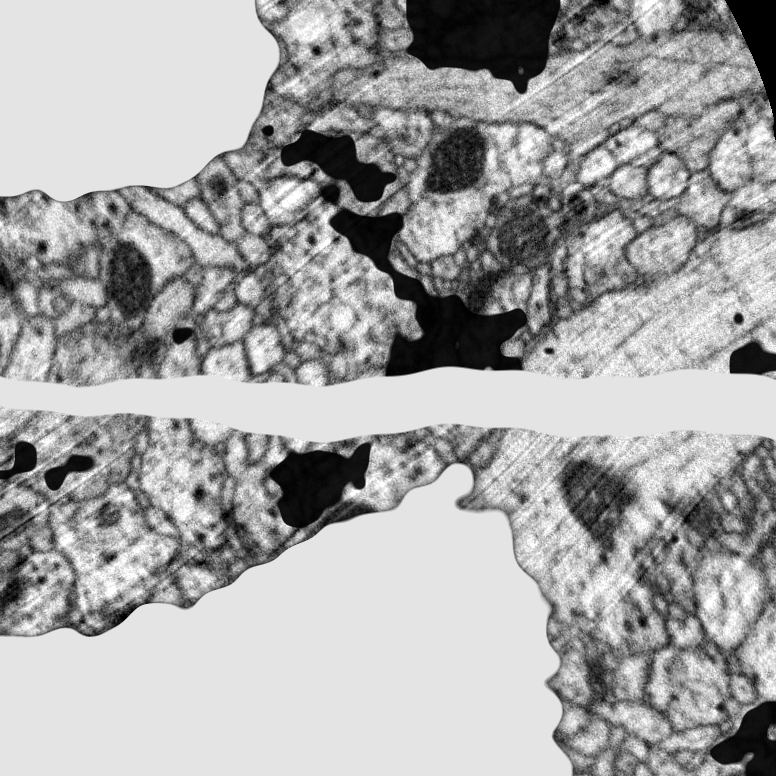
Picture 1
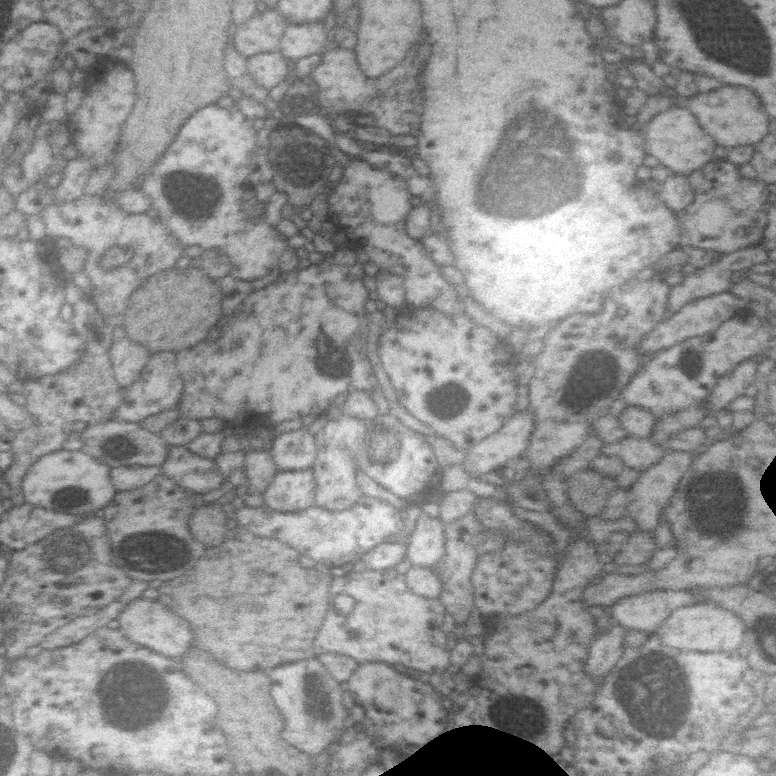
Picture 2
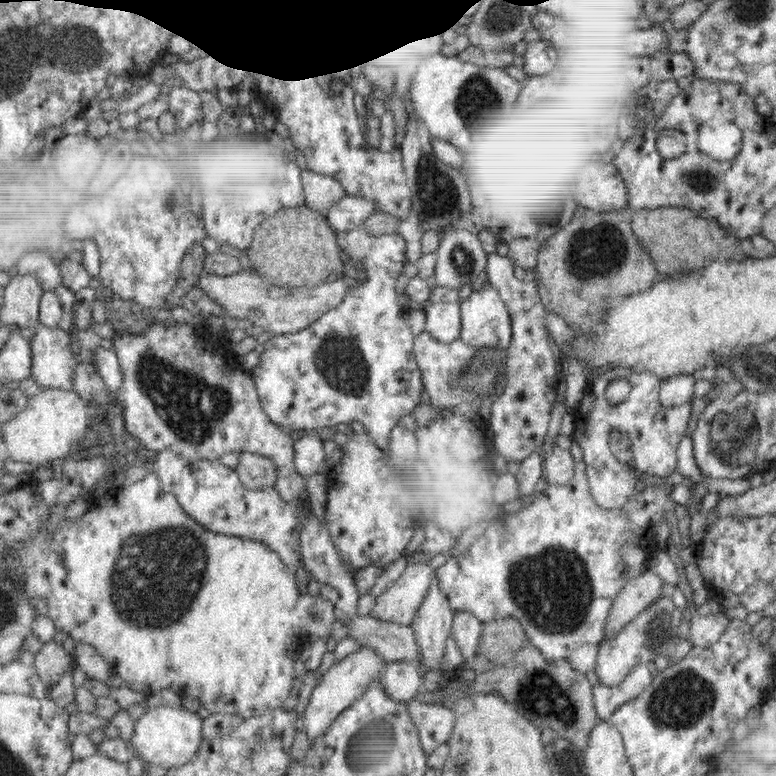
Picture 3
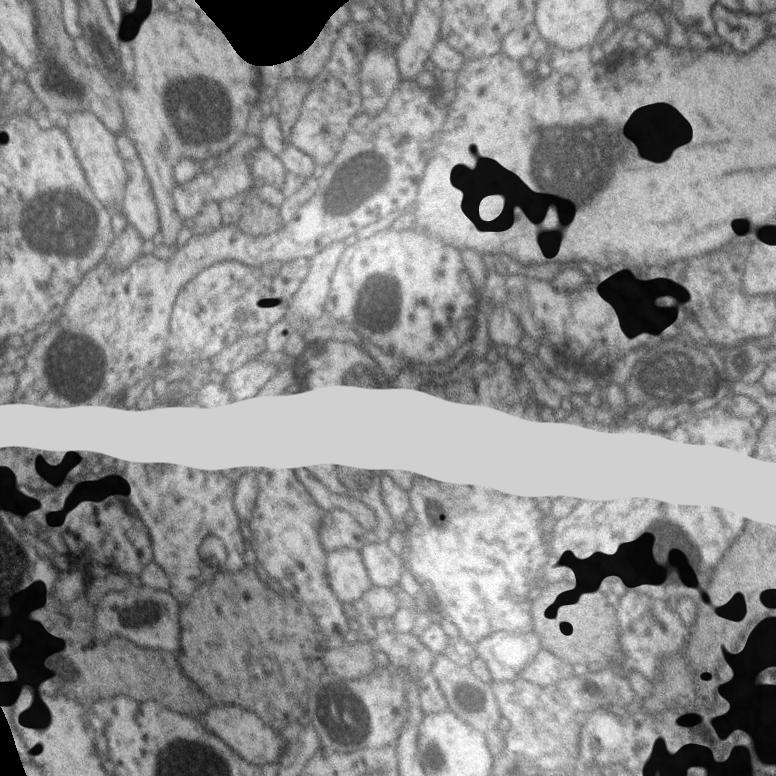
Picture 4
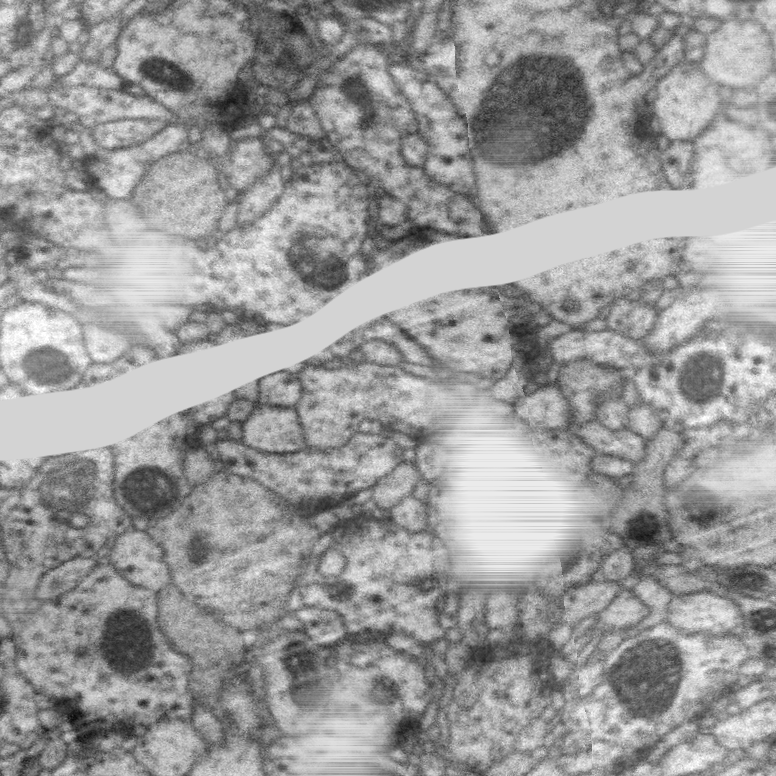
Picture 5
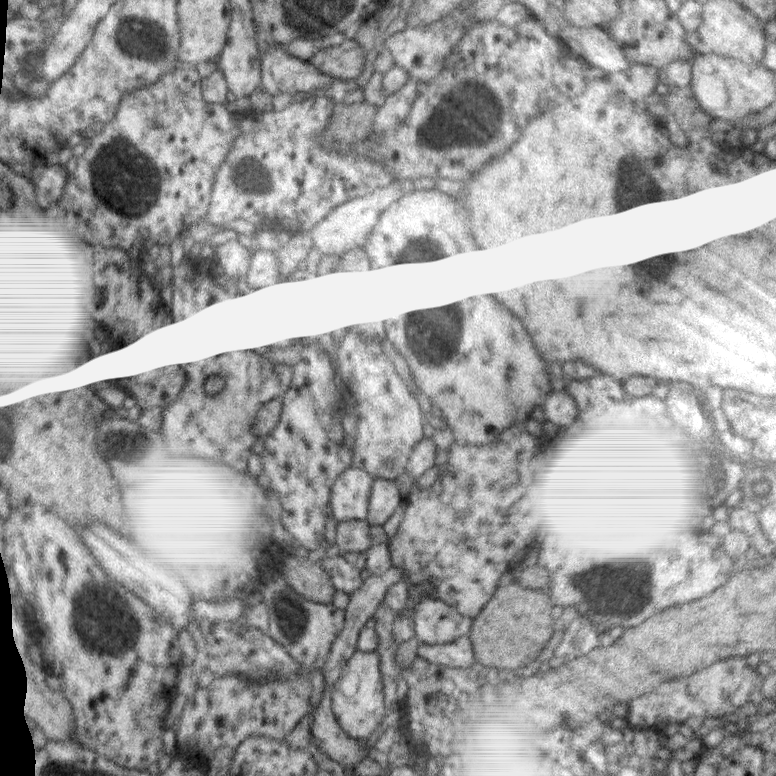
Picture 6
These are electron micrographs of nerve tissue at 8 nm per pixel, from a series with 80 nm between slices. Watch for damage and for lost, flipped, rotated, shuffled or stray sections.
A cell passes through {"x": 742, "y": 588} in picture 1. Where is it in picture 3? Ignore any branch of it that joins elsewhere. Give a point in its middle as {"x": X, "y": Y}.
{"x": 169, "y": 736}

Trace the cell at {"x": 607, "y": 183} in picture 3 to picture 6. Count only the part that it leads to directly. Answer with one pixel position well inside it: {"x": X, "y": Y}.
{"x": 161, "y": 589}

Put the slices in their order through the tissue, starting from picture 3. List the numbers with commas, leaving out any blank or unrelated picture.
3, 5, 2, 4, 1, 6

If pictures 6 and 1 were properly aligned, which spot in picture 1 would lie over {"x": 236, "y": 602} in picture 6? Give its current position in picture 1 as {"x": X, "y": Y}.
{"x": 87, "y": 324}

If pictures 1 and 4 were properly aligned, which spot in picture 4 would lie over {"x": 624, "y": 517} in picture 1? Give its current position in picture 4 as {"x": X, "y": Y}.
{"x": 566, "y": 127}

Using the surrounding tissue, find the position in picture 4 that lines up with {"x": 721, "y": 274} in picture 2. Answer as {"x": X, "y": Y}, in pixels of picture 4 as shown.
{"x": 414, "y": 44}

